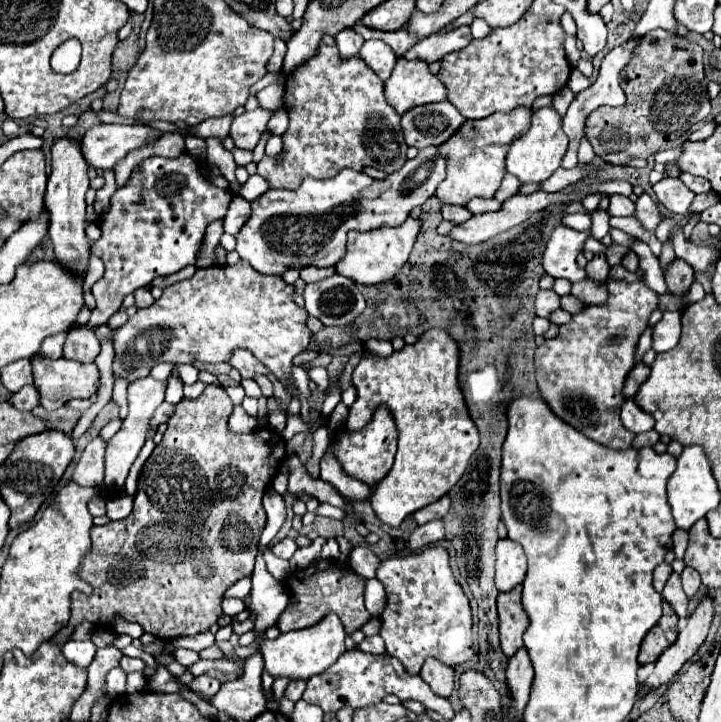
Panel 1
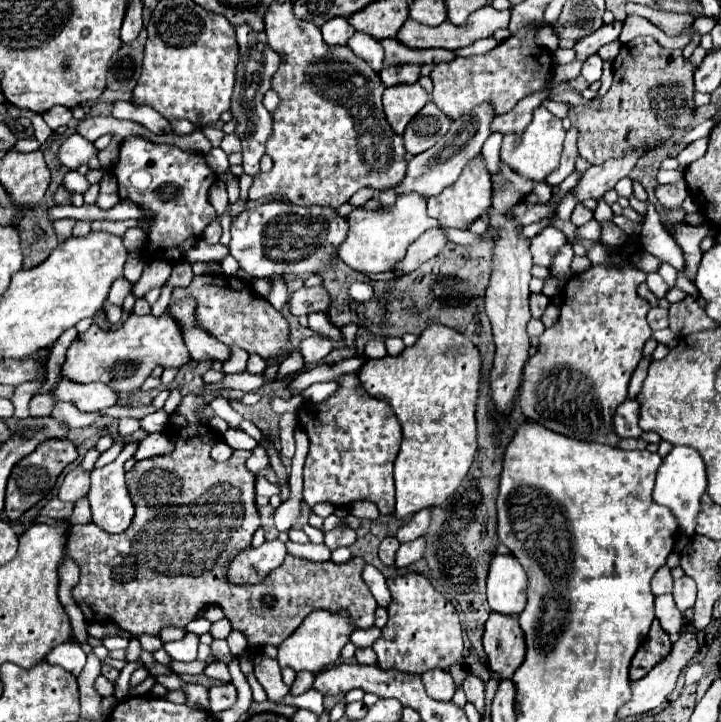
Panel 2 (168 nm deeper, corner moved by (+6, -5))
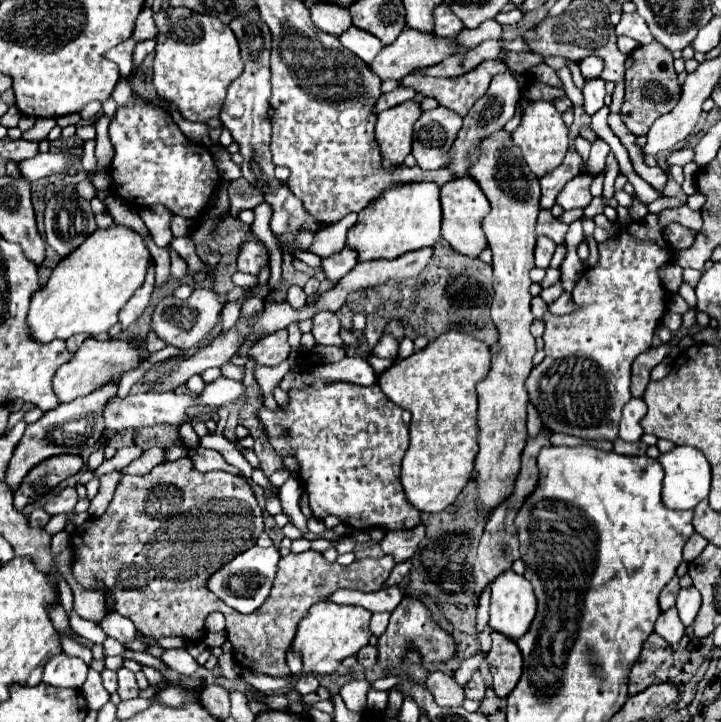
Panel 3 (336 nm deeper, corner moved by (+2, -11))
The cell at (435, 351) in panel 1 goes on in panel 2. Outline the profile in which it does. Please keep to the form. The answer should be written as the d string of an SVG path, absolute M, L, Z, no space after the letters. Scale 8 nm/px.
M428 326L414 346L398 356L368 360L360 372L362 388L388 400L402 424L402 446L394 462L396 518L440 506L460 486L476 454L476 396L480 384L480 352L458 330Z

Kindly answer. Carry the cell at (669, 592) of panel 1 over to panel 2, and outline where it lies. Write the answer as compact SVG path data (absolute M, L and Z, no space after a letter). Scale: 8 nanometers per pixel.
M662 594L656 598L656 618L666 634L678 634L682 630L684 618L682 612L674 606L674 598L670 594Z

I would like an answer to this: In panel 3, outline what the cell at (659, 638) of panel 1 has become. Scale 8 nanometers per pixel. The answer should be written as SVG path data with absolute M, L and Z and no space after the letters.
M652 632L644 642L642 654L630 672L628 692L634 696L644 688L648 688L650 684L664 682L668 678L672 664L674 660L670 644L666 644L666 640L662 640L658 634Z

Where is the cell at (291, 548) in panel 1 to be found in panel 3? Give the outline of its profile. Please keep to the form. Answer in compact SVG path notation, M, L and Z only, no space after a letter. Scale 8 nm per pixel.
M252 546L250 550L238 554L232 562L228 562L224 568L220 568L210 580L208 580L208 588L220 598L224 600L228 606L232 606L234 610L242 612L242 614L250 614L254 612L270 594L272 590L272 582L274 576L278 572L278 560L280 560L280 552L276 546L270 548L260 548L260 546Z

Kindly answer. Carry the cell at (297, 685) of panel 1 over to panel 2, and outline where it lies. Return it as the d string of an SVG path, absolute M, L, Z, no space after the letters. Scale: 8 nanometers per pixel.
M298 672L296 674L296 680L294 680L294 684L292 684L292 688L290 688L290 694L294 694L294 696L298 696L298 694L304 694L304 692L308 692L310 688L312 688L312 682L314 682L314 674L310 674L310 672Z

